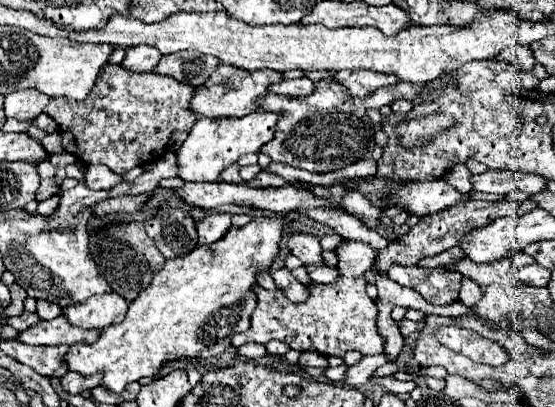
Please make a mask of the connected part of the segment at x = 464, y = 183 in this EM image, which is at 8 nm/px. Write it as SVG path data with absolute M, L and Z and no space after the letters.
M458 165L458 167L454 167L454 171L450 171L450 175L446 175L444 179L446 179L452 187L456 187L458 191L470 193L470 191L472 191L470 177L472 177L472 173L468 171L468 167L466 167L466 165Z

